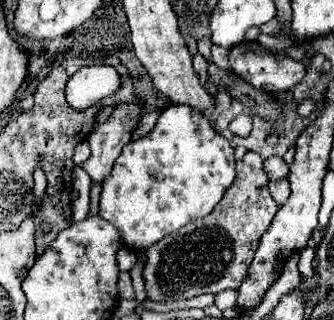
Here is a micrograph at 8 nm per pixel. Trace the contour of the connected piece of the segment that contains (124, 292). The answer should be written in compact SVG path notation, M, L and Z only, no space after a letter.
M121 272L119 274L119 282L117 282L117 290L119 290L119 296L121 298L135 298L135 292L133 292L133 286L131 286L131 276L129 272Z

